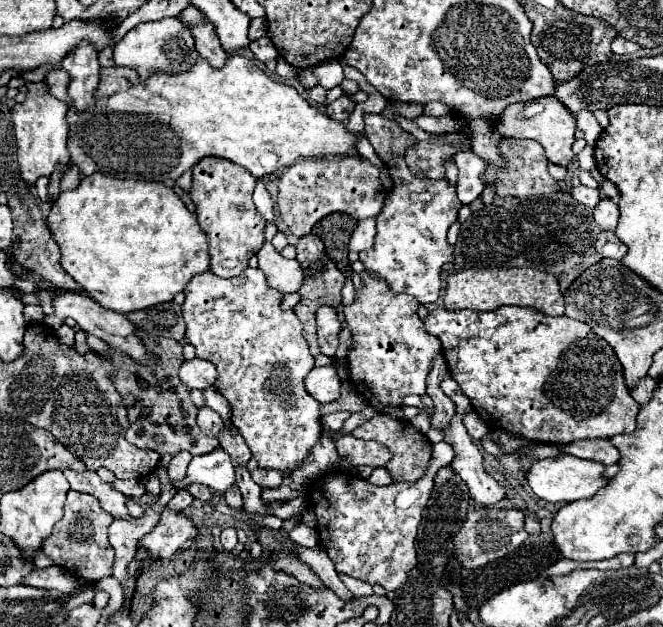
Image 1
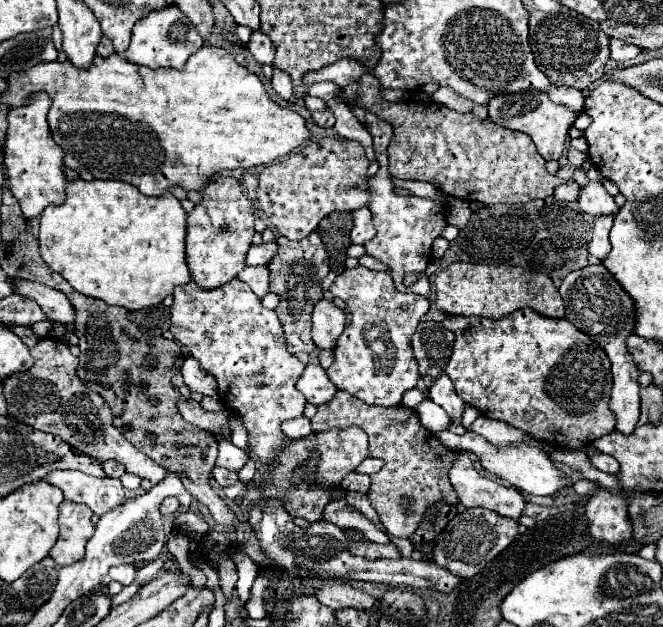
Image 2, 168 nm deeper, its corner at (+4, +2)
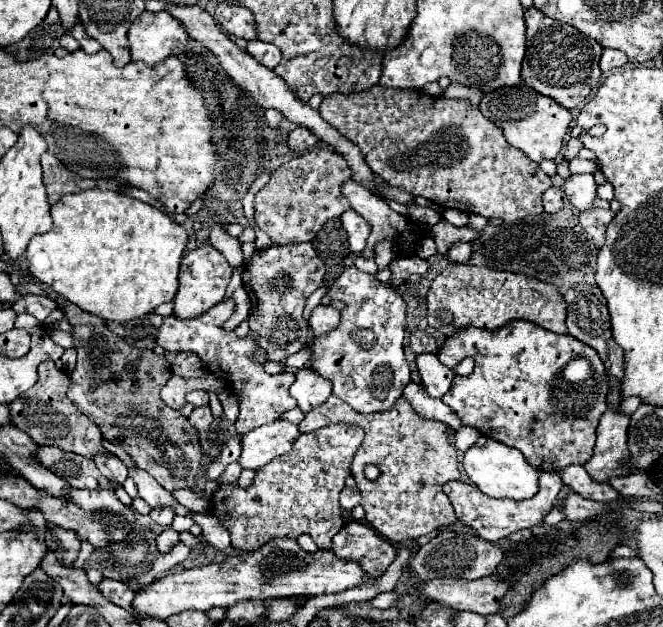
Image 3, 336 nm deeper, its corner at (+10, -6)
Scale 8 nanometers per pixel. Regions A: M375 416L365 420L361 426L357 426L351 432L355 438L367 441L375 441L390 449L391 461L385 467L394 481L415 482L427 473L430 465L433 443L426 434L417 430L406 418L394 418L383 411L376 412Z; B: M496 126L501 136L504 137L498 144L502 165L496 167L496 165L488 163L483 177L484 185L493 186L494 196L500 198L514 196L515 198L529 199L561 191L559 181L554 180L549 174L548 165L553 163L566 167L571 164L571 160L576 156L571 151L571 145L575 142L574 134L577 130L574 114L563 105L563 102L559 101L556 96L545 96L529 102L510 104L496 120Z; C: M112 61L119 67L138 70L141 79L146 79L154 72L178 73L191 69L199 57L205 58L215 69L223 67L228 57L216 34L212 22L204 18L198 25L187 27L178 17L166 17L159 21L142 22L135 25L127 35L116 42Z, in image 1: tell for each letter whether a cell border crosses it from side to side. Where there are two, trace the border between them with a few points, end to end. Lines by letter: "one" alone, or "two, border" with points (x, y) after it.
A: one
B: two, border (504, 138), (534, 139), (543, 149), (544, 156), (549, 163)
C: two, border (189, 27), (194, 41), (194, 48), (200, 56)

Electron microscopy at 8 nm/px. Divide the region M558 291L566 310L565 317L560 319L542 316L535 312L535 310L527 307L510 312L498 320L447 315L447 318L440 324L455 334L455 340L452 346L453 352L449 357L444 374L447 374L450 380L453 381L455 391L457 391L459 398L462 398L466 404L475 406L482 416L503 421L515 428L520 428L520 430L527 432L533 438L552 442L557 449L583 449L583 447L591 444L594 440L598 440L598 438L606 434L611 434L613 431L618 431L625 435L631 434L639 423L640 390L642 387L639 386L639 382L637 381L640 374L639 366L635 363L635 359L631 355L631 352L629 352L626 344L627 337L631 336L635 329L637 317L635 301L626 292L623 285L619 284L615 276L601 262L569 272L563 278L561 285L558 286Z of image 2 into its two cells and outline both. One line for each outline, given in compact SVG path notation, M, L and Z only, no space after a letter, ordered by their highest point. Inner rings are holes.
M601 262L569 272L558 286L558 291L565 305L565 319L581 332L591 336L591 339L607 353L613 380L610 409L616 416L616 431L625 435L631 434L639 423L642 387L637 381L640 374L639 366L626 344L627 337L631 336L635 329L635 301Z
M523 307L498 320L447 315L440 324L455 334L453 352L444 374L453 381L459 398L475 406L482 416L520 428L533 438L552 442L557 449L583 449L616 431L616 416L610 409L613 380L607 353L565 317L546 317Z

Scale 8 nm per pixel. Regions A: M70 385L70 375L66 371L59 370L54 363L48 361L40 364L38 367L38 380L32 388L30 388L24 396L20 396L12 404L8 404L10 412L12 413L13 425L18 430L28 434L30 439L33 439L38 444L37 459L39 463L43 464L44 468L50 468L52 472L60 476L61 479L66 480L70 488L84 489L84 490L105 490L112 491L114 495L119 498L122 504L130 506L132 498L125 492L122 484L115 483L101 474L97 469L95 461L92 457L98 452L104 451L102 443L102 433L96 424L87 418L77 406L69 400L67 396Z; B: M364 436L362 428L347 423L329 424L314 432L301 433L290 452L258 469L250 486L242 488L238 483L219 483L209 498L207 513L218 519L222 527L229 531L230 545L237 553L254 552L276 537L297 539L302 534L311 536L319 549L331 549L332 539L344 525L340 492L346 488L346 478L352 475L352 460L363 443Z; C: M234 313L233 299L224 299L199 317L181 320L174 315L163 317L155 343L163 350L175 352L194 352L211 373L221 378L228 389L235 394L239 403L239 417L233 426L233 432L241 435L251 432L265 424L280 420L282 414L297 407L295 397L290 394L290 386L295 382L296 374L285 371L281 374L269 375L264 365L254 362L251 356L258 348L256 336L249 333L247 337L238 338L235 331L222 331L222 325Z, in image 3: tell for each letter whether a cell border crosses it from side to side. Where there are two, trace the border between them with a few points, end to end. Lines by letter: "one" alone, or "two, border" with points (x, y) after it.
A: two, border (38, 447), (40, 445), (56, 445), (62, 449), (91, 458)
B: one
C: one

